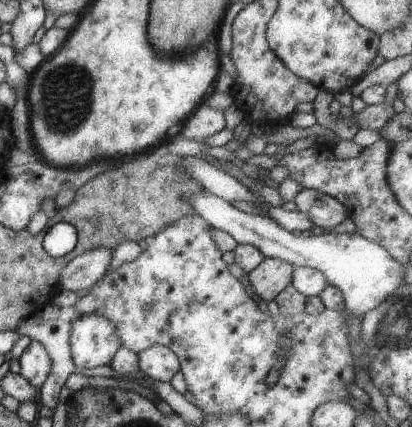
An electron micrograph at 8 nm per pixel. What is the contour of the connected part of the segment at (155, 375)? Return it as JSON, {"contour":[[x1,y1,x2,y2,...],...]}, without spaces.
{"contour":[[152,345,137,353,138,370,153,381,169,381,175,372,180,371,178,359,168,347]]}

